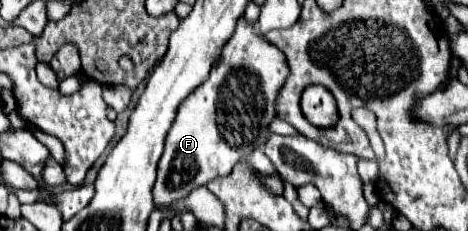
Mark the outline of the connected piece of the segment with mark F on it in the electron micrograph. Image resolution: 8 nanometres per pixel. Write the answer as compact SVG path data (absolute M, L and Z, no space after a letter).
M238 19L236 31L224 45L208 81L180 105L158 163L158 177L152 189L154 209L168 207L178 199L188 197L194 187L230 175L242 157L248 157L262 145L270 135L268 123L276 117L272 107L276 91L280 91L286 77L288 65L284 63L284 53L270 43L264 43L262 35L254 33L250 23Z

